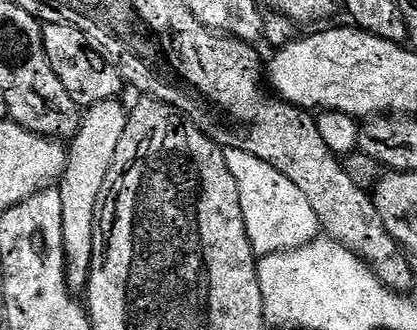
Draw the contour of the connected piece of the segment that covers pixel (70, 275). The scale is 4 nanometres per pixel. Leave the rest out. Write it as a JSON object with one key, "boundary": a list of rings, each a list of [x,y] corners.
{"boundary":[[[111,100],[98,102],[85,111],[82,126],[72,139],[72,149],[66,162],[66,171],[62,174],[60,185],[60,204],[64,204],[64,252],[66,253],[66,283],[71,291],[78,292],[90,281],[90,271],[93,267],[93,228],[96,216],[96,202],[104,180],[108,177],[109,168],[115,159],[116,148],[120,148],[120,140],[124,136],[124,128],[128,117],[127,107],[121,106],[121,101]]]}

